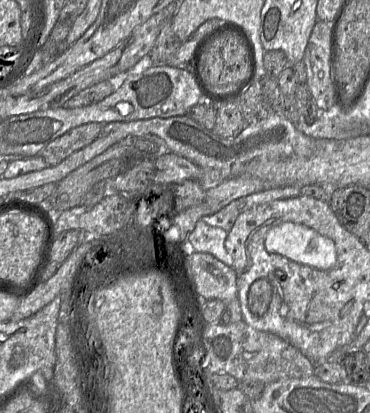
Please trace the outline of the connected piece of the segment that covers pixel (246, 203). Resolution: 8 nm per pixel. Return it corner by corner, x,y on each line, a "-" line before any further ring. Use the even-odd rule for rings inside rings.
288,185
270,188
238,198
218,212
203,216
201,220
210,226
219,227
229,232
241,213
273,200
288,199
298,196
301,196
299,186

